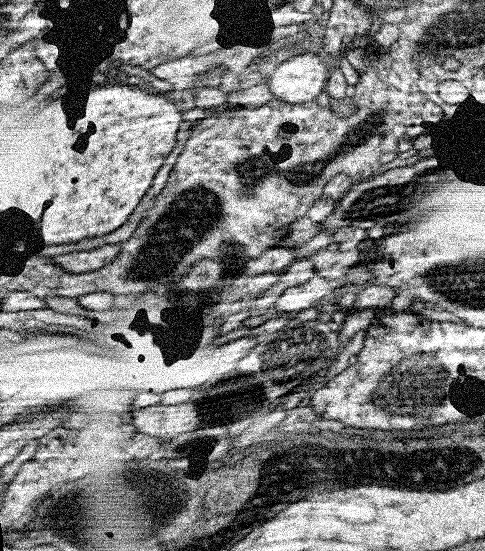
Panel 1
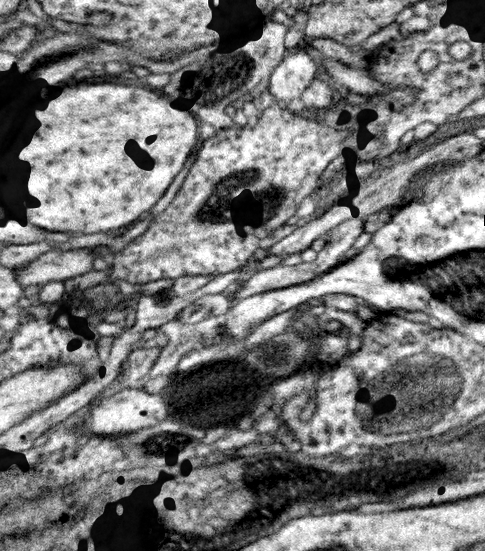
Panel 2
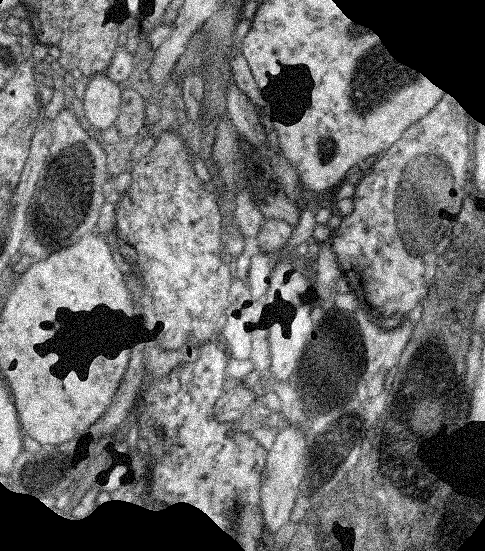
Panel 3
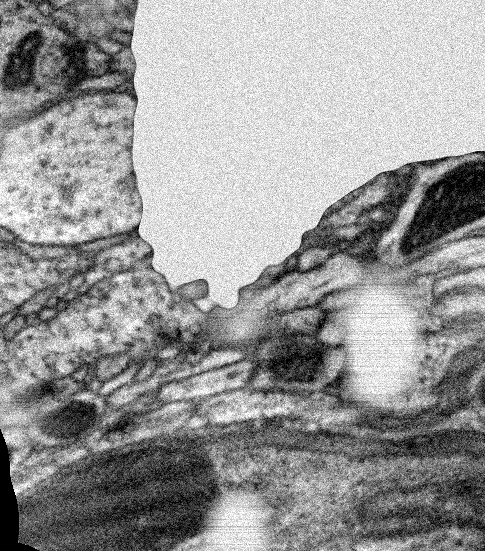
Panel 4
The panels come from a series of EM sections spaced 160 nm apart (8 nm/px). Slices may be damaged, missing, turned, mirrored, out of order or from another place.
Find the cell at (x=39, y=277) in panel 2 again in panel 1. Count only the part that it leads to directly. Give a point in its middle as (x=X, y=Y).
(x=77, y=263)

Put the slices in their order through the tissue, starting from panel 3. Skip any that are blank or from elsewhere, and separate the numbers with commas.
3, 2, 1, 4

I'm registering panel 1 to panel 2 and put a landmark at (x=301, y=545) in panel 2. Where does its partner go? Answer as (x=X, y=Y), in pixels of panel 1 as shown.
(x=293, y=521)

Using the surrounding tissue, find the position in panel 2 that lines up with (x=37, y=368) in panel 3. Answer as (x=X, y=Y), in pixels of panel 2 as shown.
(x=54, y=148)

